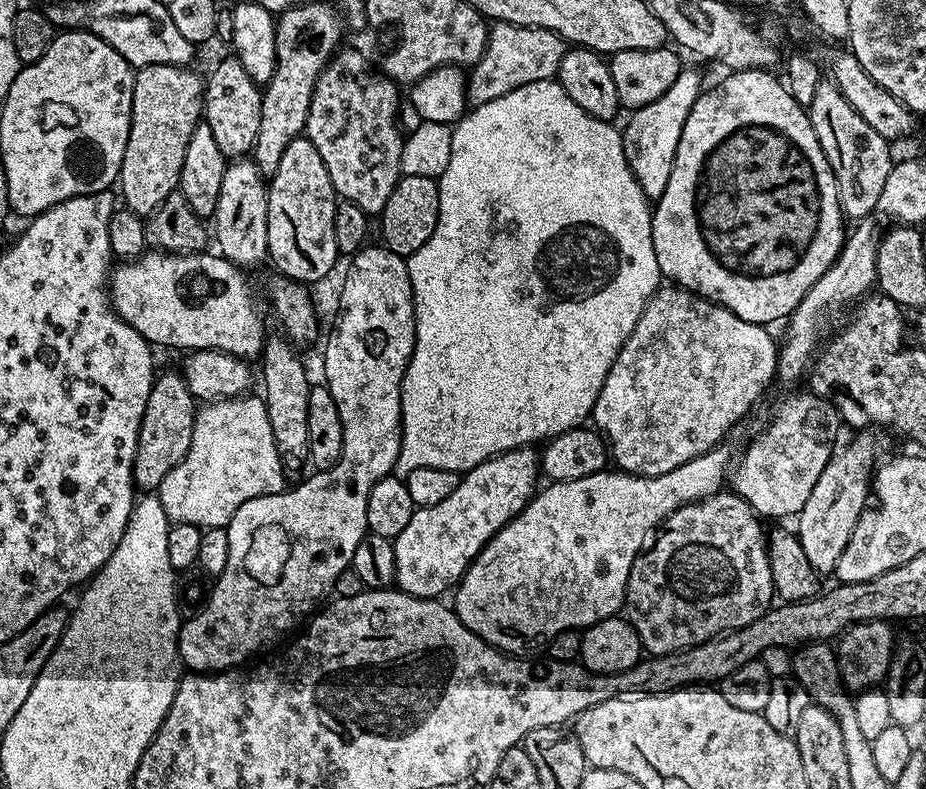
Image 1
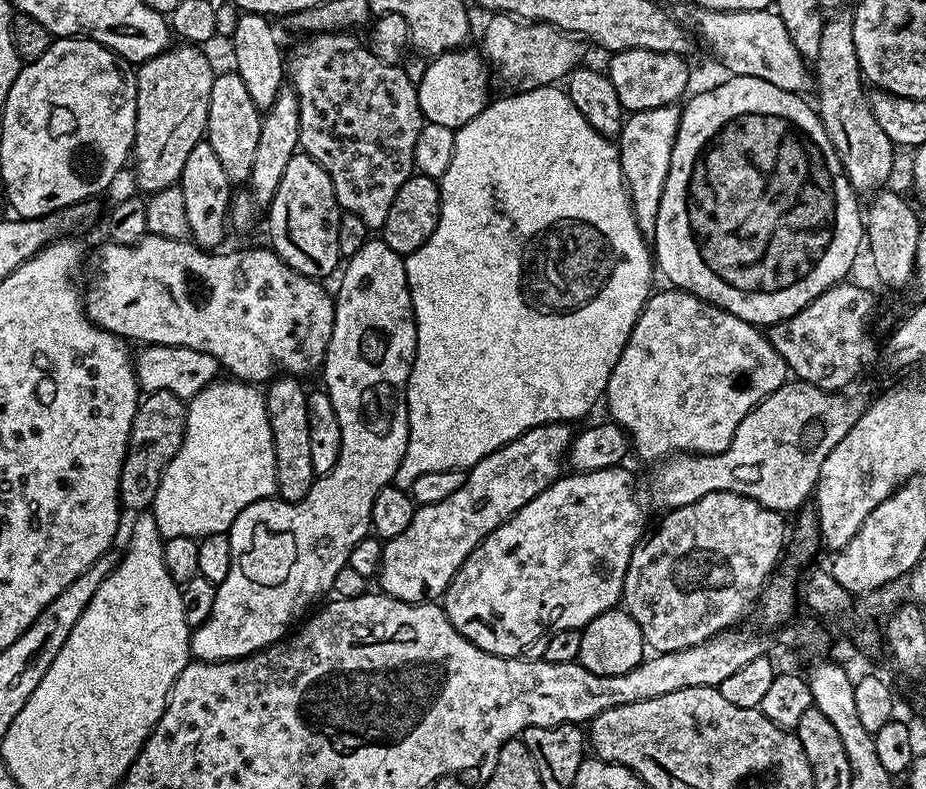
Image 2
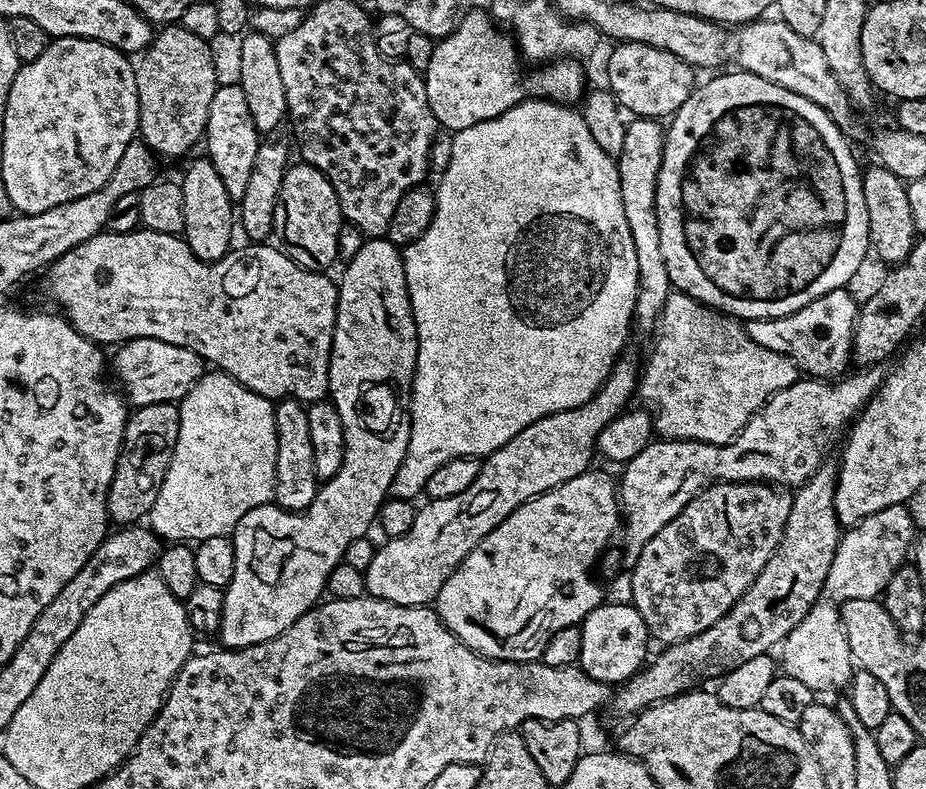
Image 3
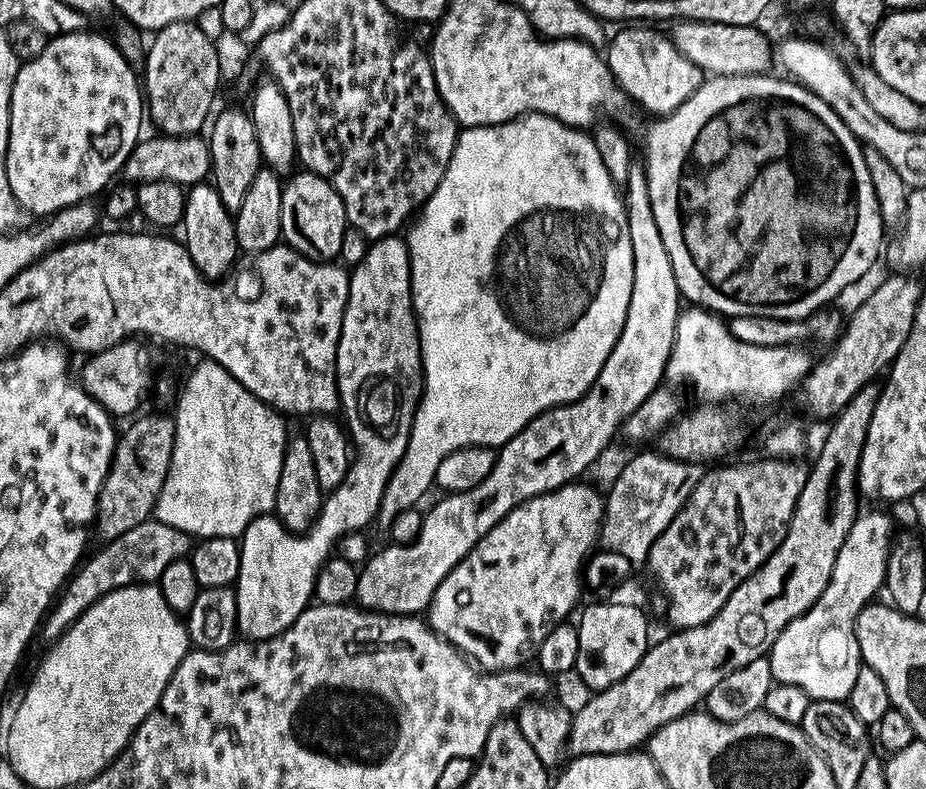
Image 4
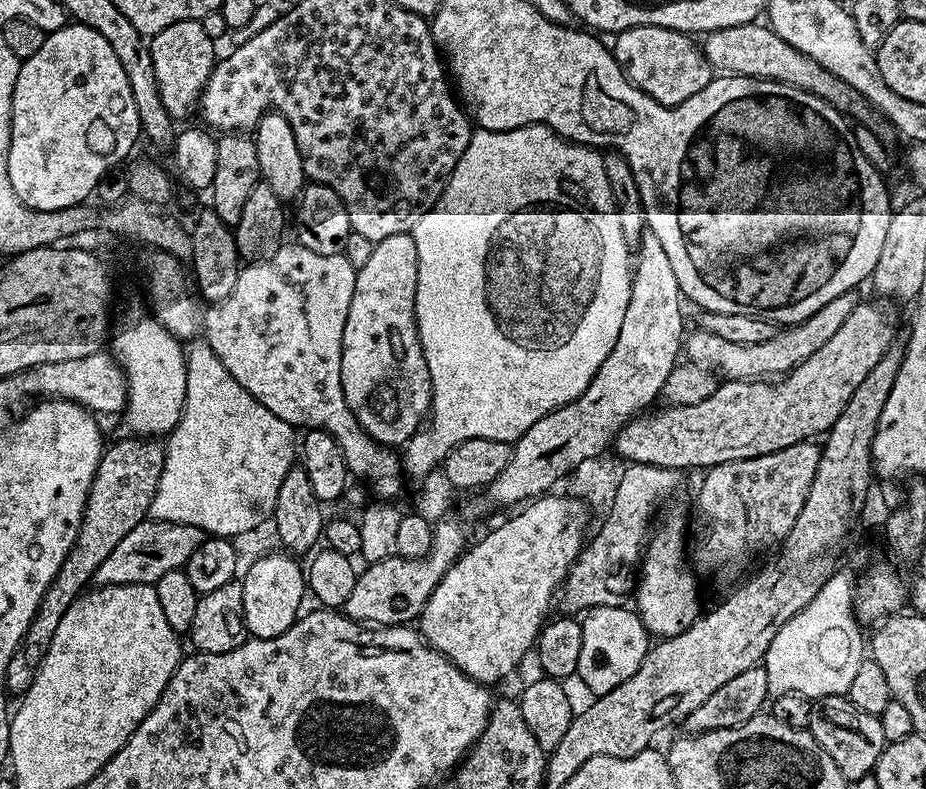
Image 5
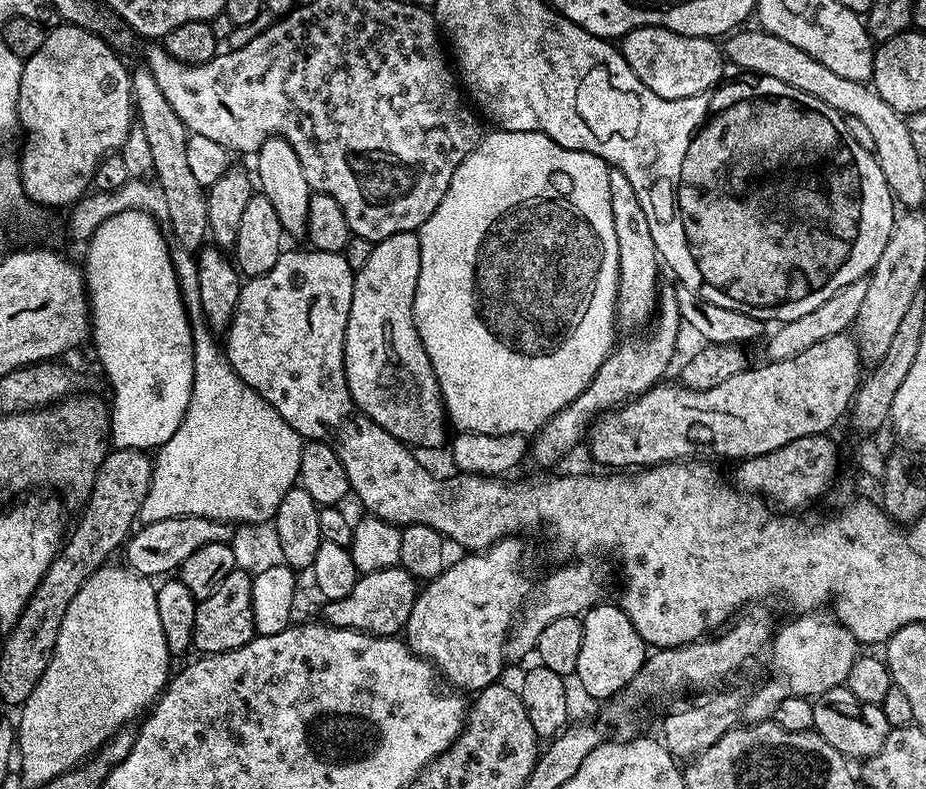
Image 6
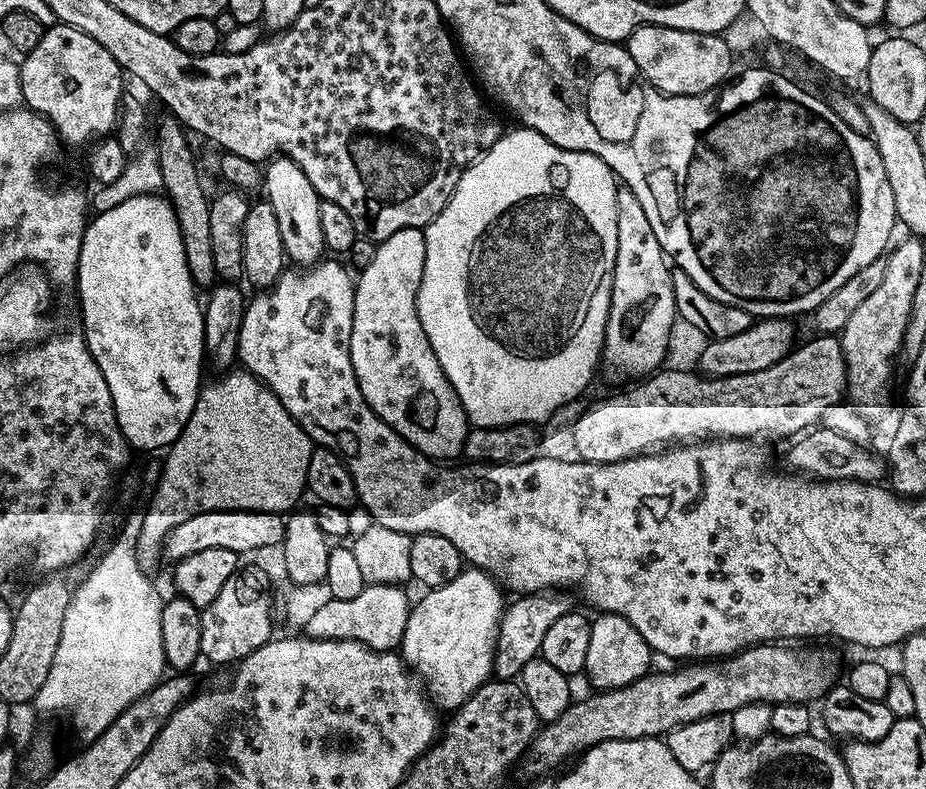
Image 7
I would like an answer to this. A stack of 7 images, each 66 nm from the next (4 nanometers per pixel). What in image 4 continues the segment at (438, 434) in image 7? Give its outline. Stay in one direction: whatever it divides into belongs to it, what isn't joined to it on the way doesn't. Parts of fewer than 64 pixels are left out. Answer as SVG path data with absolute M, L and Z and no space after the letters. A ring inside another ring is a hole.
M399 235L383 236L381 240L369 243L368 253L358 264L351 269L348 277L348 301L342 318L342 330L338 338L336 351L336 385L340 395L342 420L350 437L351 447L354 449L352 465L348 467L347 483L357 484L360 488L373 488L376 494L383 492L386 482L392 476L397 462L404 456L404 451L410 438L412 419L416 416L416 407L420 405L420 398L424 391L424 363L420 357L420 332L416 329L416 312L412 309L412 267L407 243Z

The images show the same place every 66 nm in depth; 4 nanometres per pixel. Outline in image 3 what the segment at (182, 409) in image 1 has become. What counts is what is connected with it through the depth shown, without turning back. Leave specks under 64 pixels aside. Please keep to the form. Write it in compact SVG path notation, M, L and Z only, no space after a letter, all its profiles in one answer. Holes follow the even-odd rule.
M151 404L135 409L124 427L114 478L108 491L108 518L116 526L132 526L143 521L162 490L174 446L178 442L180 410L176 404Z

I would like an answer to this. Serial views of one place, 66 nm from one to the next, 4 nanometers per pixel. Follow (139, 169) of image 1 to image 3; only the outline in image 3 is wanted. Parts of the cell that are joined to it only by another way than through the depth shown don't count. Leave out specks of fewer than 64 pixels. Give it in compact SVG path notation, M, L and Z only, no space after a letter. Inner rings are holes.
M164 26L153 35L152 43L144 49L135 65L136 89L138 90L138 110L140 111L139 135L157 157L184 156L204 139L206 122L210 118L210 102L218 87L216 80L216 60L212 57L213 45L207 40L190 34L182 26Z

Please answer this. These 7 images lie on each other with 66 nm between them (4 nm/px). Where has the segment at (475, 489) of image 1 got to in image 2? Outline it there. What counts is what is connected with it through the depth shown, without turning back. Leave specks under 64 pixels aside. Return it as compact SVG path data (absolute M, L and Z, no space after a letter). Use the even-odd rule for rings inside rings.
M571 423L543 424L537 428L526 430L518 438L514 438L504 448L494 450L486 458L482 458L465 475L464 484L450 494L450 498L442 498L442 502L421 504L417 507L414 518L410 518L410 526L398 534L398 538L383 541L382 562L378 573L379 591L386 596L393 596L407 604L426 604L436 602L443 597L450 586L454 574L462 566L466 557L480 545L500 524L505 524L526 502L530 502L542 490L546 490L555 480L560 479L566 464L568 448L572 445L574 428Z

